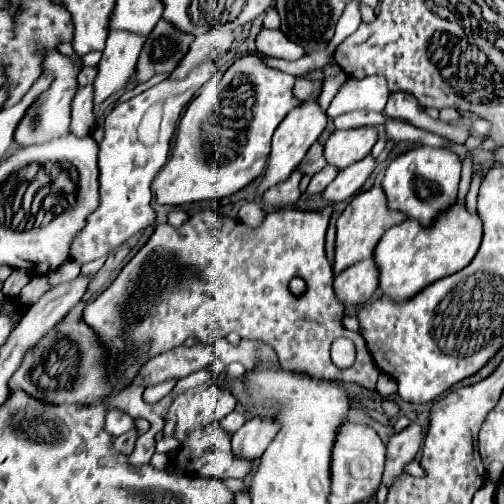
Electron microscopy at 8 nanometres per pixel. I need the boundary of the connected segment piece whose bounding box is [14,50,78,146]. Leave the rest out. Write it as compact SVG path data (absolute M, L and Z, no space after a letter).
M48 50L46 52L46 58L44 58L44 70L52 72L54 74L54 82L50 86L48 92L44 92L26 112L26 116L22 118L16 134L14 134L14 142L20 146L30 146L30 144L42 144L42 142L48 142L52 138L58 138L58 136L64 136L70 132L70 110L72 110L72 98L74 98L74 90L76 90L76 76L78 76L78 70L74 66L74 62L60 54L60 52L52 52Z

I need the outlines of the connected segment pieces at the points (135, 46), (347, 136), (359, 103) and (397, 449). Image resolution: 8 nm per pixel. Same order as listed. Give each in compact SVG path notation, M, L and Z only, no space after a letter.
M110 32L104 48L104 56L98 64L98 76L94 80L94 102L100 104L108 96L126 88L134 76L138 54L146 36L134 32Z
M370 126L352 130L334 130L326 140L324 148L326 162L338 168L346 168L368 156L376 140L378 140L378 130Z
M366 76L361 80L348 78L330 102L328 118L336 118L352 110L382 112L386 106L388 94L390 90L382 76Z
M416 422L390 438L386 448L386 466L382 478L386 486L390 486L394 478L404 474L404 466L414 460L414 456L422 446L422 440L424 440L424 428Z

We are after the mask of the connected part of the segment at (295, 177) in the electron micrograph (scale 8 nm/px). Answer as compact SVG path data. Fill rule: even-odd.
M296 168L292 172L292 176L288 176L288 180L284 180L282 184L278 184L276 188L268 188L264 192L264 202L268 206L274 206L274 208L282 208L282 206L292 206L298 198L300 198L300 190L298 190L298 184L300 184L300 178L302 178L302 172L300 168Z

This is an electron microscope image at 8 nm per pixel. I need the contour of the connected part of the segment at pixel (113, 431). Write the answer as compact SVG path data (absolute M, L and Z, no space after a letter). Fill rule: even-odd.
M112 410L106 414L106 420L104 420L104 428L106 432L110 432L110 436L120 436L124 432L128 432L132 428L132 418L118 412L118 410Z

